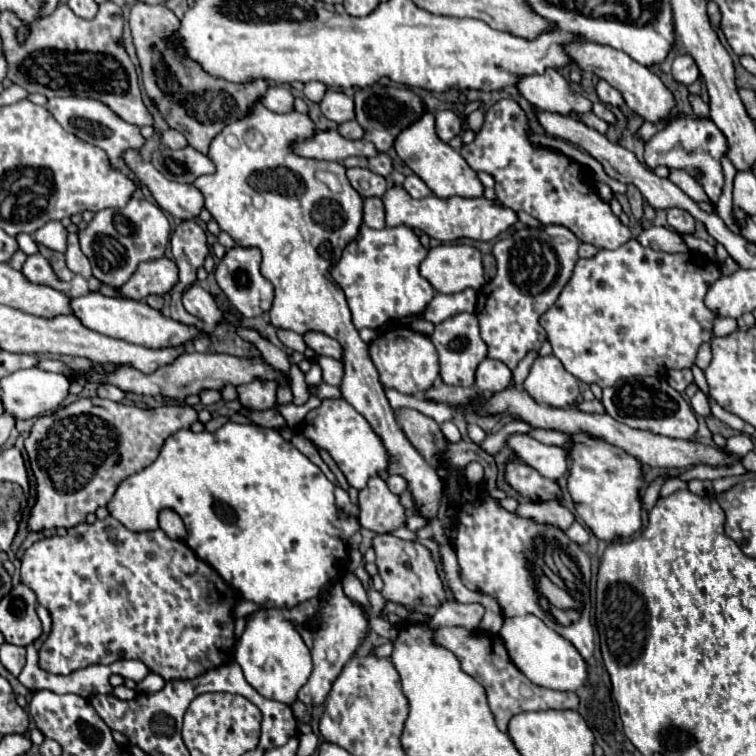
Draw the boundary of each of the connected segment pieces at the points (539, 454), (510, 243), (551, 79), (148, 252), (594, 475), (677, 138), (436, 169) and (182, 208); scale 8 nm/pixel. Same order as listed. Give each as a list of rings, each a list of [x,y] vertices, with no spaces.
[[[513,434],[513,436],[509,436],[507,444],[509,444],[511,452],[515,452],[519,458],[523,458],[529,466],[533,466],[545,478],[557,480],[569,470],[571,456],[565,448],[541,444],[527,434]]]
[[[563,226],[521,228],[493,246],[497,260],[497,274],[491,280],[491,292],[485,296],[483,310],[477,310],[481,338],[489,346],[489,358],[501,360],[515,370],[519,360],[529,350],[539,350],[547,340],[545,330],[539,326],[539,316],[549,310],[559,298],[561,290],[573,274],[579,240]]]
[[[553,68],[545,70],[543,74],[521,76],[515,86],[525,100],[549,112],[571,116],[573,112],[591,112],[593,106],[587,98],[577,94],[571,84]]]
[[[131,198],[121,208],[121,214],[117,214],[113,208],[97,212],[89,226],[83,232],[79,232],[81,250],[91,262],[93,276],[101,284],[107,284],[111,288],[121,288],[141,262],[161,258],[169,244],[169,236],[171,226],[163,210],[143,198]]]
[[[587,434],[573,436],[575,446],[571,448],[573,464],[569,470],[569,492],[575,502],[575,510],[581,520],[591,528],[591,532],[605,542],[613,542],[617,538],[629,538],[631,534],[641,530],[641,486],[643,472],[641,464],[617,450],[615,446],[595,440]]]
[[[687,116],[687,118],[677,118],[673,122],[669,122],[661,132],[657,132],[645,144],[645,162],[651,170],[657,166],[685,170],[687,174],[691,174],[701,184],[701,188],[705,190],[709,200],[713,204],[717,204],[717,200],[721,196],[723,182],[725,182],[721,158],[727,156],[727,152],[729,152],[727,138],[709,118],[695,118],[693,120]]]
[[[425,108],[425,114],[417,122],[413,122],[413,126],[407,126],[405,130],[401,130],[401,134],[395,138],[393,148],[397,150],[399,158],[431,188],[435,196],[439,198],[483,196],[483,184],[477,180],[477,172],[463,160],[463,156],[457,150],[441,142],[441,138],[435,134],[435,120],[429,108]]]
[[[127,150],[127,166],[139,176],[139,180],[151,190],[157,204],[179,220],[193,220],[203,210],[203,194],[193,184],[169,182],[151,162],[145,162],[139,152]]]

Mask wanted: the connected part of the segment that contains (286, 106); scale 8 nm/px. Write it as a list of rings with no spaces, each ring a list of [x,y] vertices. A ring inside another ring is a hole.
[[[271,86],[267,90],[267,94],[263,96],[263,106],[269,108],[271,112],[277,112],[277,114],[287,114],[291,112],[291,92],[287,88],[281,88],[281,86]]]

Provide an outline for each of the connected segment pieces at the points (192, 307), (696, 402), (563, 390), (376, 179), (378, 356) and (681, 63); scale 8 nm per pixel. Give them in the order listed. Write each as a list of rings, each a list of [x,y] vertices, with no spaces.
[[[191,284],[185,292],[183,292],[183,306],[189,314],[197,316],[199,320],[203,320],[209,326],[217,326],[223,324],[223,312],[219,310],[215,298],[203,290],[199,284]]]
[[[697,390],[695,396],[691,398],[691,408],[693,408],[699,416],[703,416],[703,418],[709,418],[709,416],[711,416],[709,400],[707,400],[707,396],[705,396],[701,390]]]
[[[545,356],[535,358],[523,388],[539,402],[555,408],[565,408],[575,404],[579,396],[579,382],[573,378],[559,358]]]
[[[349,168],[347,170],[347,176],[349,176],[349,182],[351,186],[363,196],[363,198],[369,198],[369,196],[383,196],[387,186],[385,186],[385,178],[379,176],[379,174],[373,174],[371,170],[367,168]]]
[[[395,328],[393,332],[385,332],[369,344],[369,356],[379,372],[379,380],[385,388],[395,388],[403,394],[423,394],[433,386],[439,376],[439,364],[435,366],[435,346],[429,336],[411,332],[409,328]]]
[[[677,54],[673,60],[673,78],[685,86],[699,78],[699,68],[693,58],[689,58],[689,54]]]

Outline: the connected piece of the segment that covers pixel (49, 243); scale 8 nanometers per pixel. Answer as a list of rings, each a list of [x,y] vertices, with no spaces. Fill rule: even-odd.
[[[53,220],[53,222],[47,222],[45,226],[41,226],[37,232],[35,232],[35,242],[37,244],[43,244],[51,250],[57,250],[57,252],[65,252],[65,244],[67,244],[67,230],[61,222]]]

